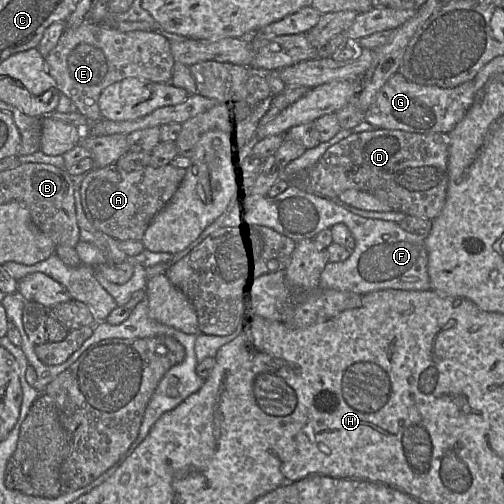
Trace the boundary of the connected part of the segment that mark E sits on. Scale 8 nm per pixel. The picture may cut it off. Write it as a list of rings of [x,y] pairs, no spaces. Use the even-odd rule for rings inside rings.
[[[85,22],[75,28],[66,28],[56,46],[45,57],[45,62],[59,91],[70,98],[77,112],[92,123],[104,119],[98,99],[106,87],[125,78],[169,83],[175,60],[170,42],[157,31],[121,32],[114,26]]]

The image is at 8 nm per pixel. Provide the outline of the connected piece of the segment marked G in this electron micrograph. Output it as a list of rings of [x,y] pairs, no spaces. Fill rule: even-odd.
[[[396,72],[382,86],[366,113],[365,122],[376,128],[403,130],[412,133],[451,132],[464,118],[474,101],[474,80],[454,88],[419,85]]]

